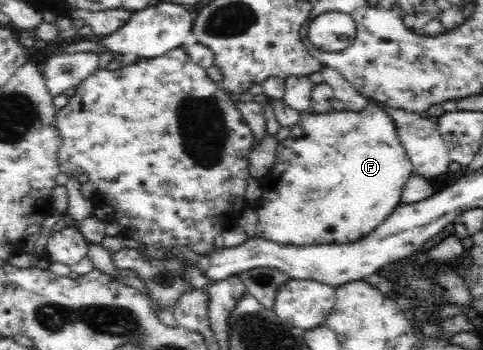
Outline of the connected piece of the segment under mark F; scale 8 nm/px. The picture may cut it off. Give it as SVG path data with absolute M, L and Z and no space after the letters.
M373 102L367 103L367 106L361 112L351 112L349 110L332 110L325 114L311 112L306 117L301 117L291 126L290 136L280 142L275 168L266 176L265 180L260 181L262 194L253 207L258 218L255 237L281 245L293 245L294 247L357 242L365 236L369 236L369 233L373 232L377 225L381 224L400 205L403 185L414 174L412 162L407 158L399 139L397 139L393 121Z

